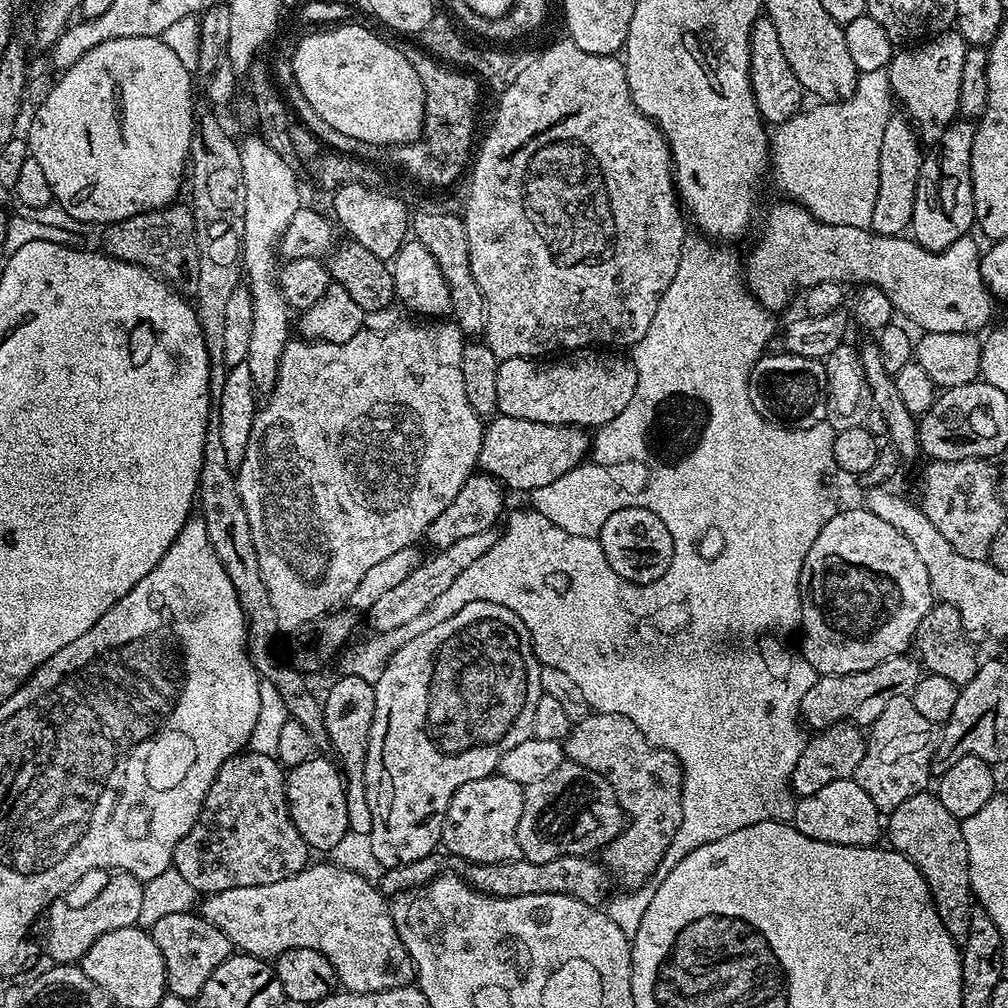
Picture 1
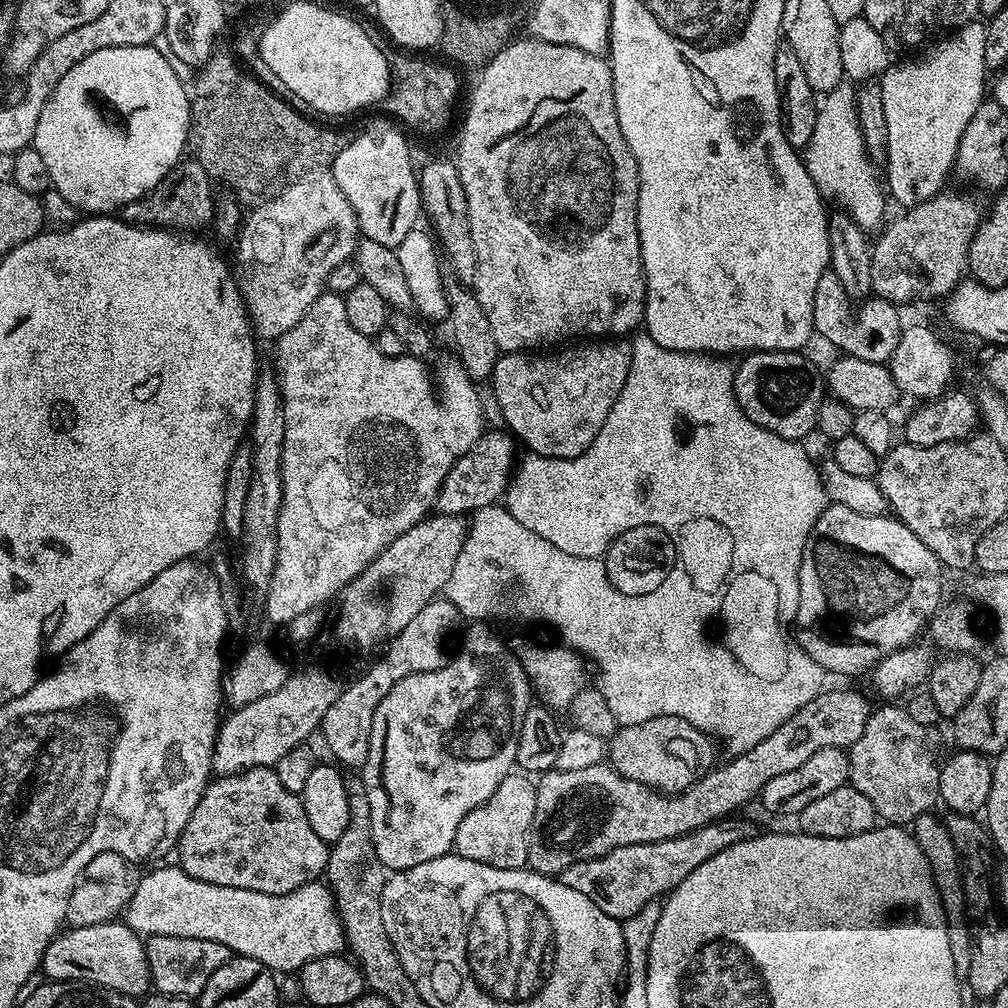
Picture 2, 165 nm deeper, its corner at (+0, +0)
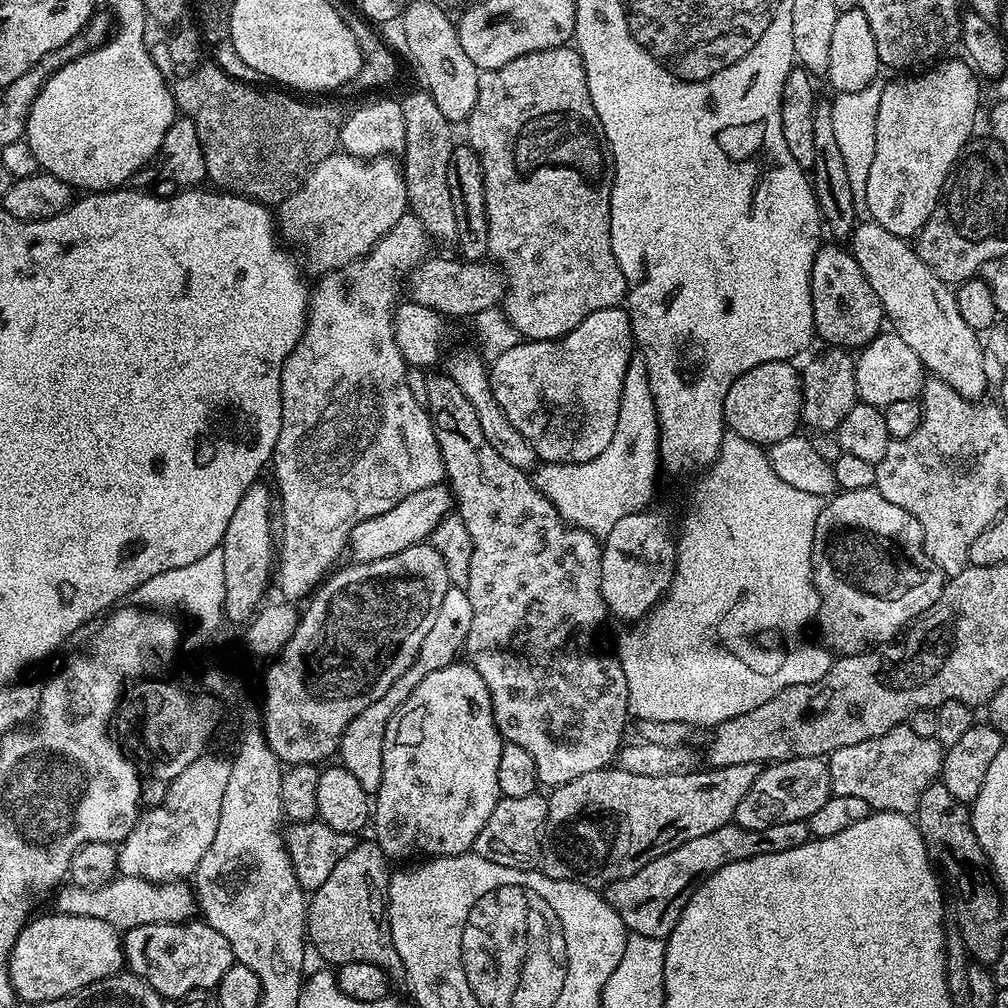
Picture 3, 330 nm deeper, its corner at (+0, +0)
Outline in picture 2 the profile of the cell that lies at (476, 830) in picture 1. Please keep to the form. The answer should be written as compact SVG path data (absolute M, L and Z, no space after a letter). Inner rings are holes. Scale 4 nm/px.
M509 774L498 782L498 790L482 802L462 822L454 845L455 855L499 868L522 868L528 862L528 843L534 822L535 783L527 775ZM529 780L529 781L528 781Z

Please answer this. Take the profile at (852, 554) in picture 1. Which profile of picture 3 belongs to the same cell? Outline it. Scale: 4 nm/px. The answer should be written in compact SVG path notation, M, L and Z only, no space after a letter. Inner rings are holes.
M870 487L866 490L841 491L839 494L833 495L821 507L818 514L818 526L814 526L812 581L820 595L818 625L820 624L821 638L819 637L819 639L822 641L823 647L840 656L855 656L858 652L866 652L870 648L895 640L916 617L926 610L930 610L930 606L934 606L934 602L938 602L938 598L944 592L946 577L942 569L934 566L934 562L926 554L924 539L922 538L922 526L918 526L918 518L906 514L906 510L902 510L902 506L894 506L894 502L886 502L886 498L882 498L882 494L876 491L875 487Z

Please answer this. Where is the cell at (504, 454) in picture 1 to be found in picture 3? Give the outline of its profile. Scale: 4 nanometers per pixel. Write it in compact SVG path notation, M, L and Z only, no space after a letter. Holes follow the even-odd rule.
M441 482L426 486L426 490L418 490L402 498L394 510L386 510L386 514L378 514L374 518L366 518L354 526L350 537L350 556L353 561L365 564L378 562L378 558L390 558L390 554L402 554L415 544L425 543L432 531L438 527L454 508L452 489L447 483Z

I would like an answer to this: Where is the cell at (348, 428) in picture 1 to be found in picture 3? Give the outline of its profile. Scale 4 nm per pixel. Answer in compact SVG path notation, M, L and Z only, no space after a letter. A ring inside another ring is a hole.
M406 214L364 257L323 273L311 291L304 333L282 366L282 426L270 461L271 471L276 471L278 516L284 519L284 545L281 543L278 548L278 580L280 576L279 595L285 601L303 601L337 567L336 559L343 552L345 555L358 522L386 514L402 498L445 479L432 420L427 407L414 402L414 394L406 386L409 365L398 350L392 325L398 307L396 295L400 292L396 279L400 272L419 267L428 244L430 237L422 222Z

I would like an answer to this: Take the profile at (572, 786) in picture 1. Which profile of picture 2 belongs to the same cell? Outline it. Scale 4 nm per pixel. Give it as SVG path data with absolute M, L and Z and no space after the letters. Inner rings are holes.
M836 688L833 692L825 690L810 702L806 702L806 706L799 708L793 716L786 718L786 722L782 722L782 726L778 726L778 730L774 730L770 738L758 742L758 746L746 750L740 756L728 758L724 765L721 763L713 767L712 771L701 776L687 790L675 794L655 792L645 784L639 784L618 774L604 762L586 766L586 770L553 770L543 773L535 781L536 801L528 843L527 867L542 873L543 876L556 878L563 868L574 866L574 862L598 858L622 846L653 844L675 836L685 836L702 826L731 817L739 813L736 811L743 804L748 804L751 800L753 803L766 786L766 782L770 782L770 778L779 778L781 774L787 774L789 770L802 766L802 762L806 762L810 754L818 754L818 750L823 748L851 748L854 742L858 742L858 738L862 738L862 730L866 730L866 722L873 711L873 705L868 705L867 698L852 688Z

